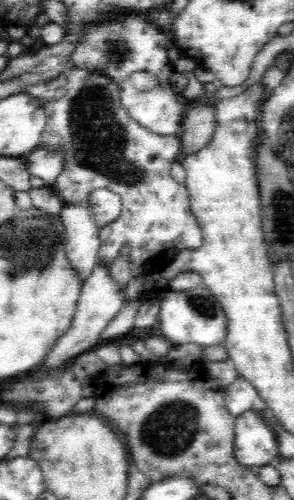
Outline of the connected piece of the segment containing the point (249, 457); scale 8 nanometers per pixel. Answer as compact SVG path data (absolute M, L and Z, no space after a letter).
M257 403L235 421L234 456L247 467L261 467L278 458L275 428L259 410Z

